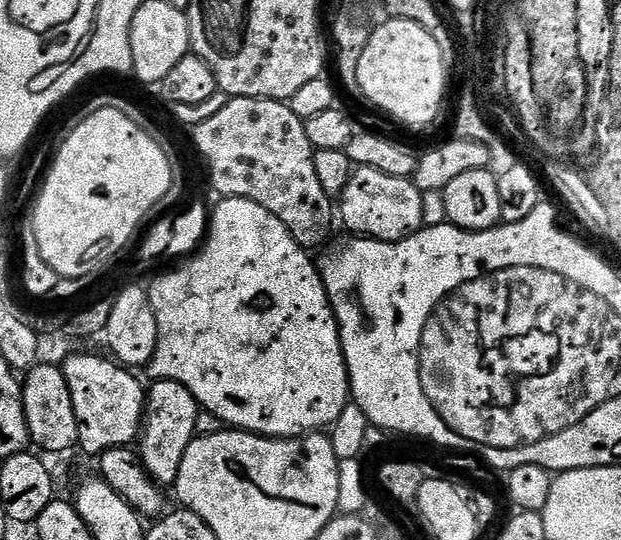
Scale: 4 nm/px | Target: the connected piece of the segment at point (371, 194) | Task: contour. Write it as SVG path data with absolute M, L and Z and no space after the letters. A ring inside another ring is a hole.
M364 167L354 168L347 187L342 191L339 198L339 221L350 229L350 234L360 235L365 239L375 241L404 241L405 238L413 236L422 228L421 220L425 217L425 201L422 190L408 177L396 177L387 175L378 169L366 169Z

